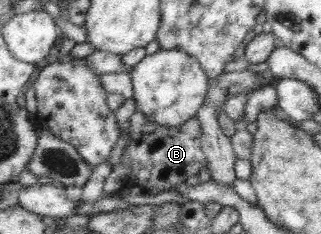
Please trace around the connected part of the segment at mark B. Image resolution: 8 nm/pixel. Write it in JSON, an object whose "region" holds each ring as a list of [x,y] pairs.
{"region":[[[136,110],[129,118],[130,139],[123,151],[121,160],[114,166],[112,173],[103,184],[103,193],[117,197],[157,196],[189,176],[199,175],[206,164],[206,156],[198,146],[197,139],[202,128],[196,117],[190,118],[179,126],[161,126]]]}

